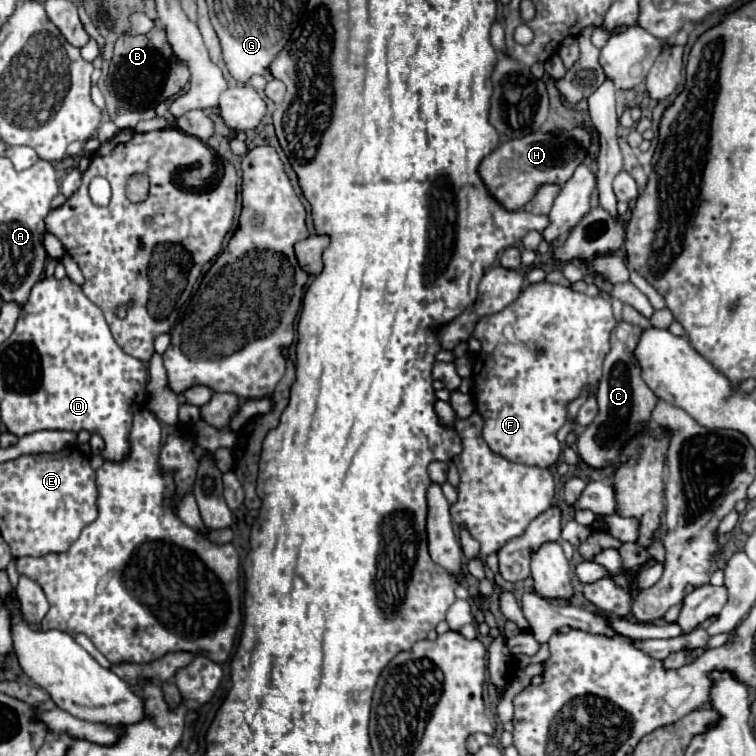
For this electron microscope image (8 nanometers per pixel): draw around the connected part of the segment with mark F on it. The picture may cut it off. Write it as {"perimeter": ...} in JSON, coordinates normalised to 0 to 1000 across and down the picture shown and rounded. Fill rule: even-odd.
{"perimeter":[[[725,372],[701,374],[667,411],[638,419],[627,435],[627,446],[638,454],[624,501],[624,525],[630,546],[640,554],[640,583],[646,591],[669,604],[672,610],[709,618],[728,618],[741,604],[741,586],[735,570],[749,560],[749,536],[767,525],[770,515],[786,512],[796,499],[796,478],[807,462],[807,440],[815,425],[807,398],[796,393],[778,393],[757,385],[754,380],[733,377]]]}

